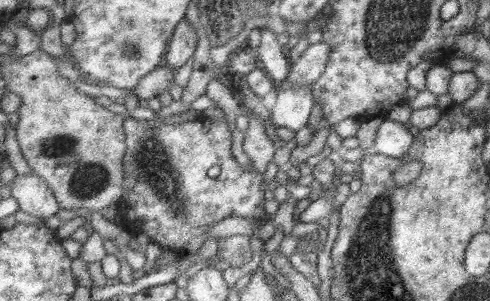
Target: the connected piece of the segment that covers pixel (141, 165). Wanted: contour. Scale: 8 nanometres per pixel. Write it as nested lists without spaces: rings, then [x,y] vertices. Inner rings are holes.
[[[203,114],[199,118],[195,118],[193,121],[186,121],[181,123],[165,124],[161,123],[159,126],[154,126],[153,128],[144,127],[137,119],[125,115],[125,118],[122,122],[122,129],[125,135],[125,154],[123,154],[123,174],[125,180],[133,180],[132,187],[118,200],[117,202],[117,212],[116,214],[120,217],[120,224],[125,227],[128,232],[128,235],[135,236],[139,233],[145,233],[150,242],[158,244],[158,246],[163,249],[179,250],[180,248],[184,249],[187,246],[187,243],[191,238],[197,238],[197,236],[206,236],[209,232],[209,228],[213,224],[223,220],[223,218],[229,218],[229,216],[241,216],[241,218],[247,218],[253,222],[253,227],[249,234],[235,234],[225,237],[217,237],[217,250],[216,254],[219,256],[220,260],[227,262],[229,267],[238,267],[247,264],[251,260],[251,248],[249,247],[249,238],[252,236],[255,238],[258,237],[259,227],[263,223],[269,222],[270,218],[267,216],[264,209],[264,199],[261,190],[259,188],[263,187],[262,176],[255,172],[255,170],[246,171],[244,168],[241,168],[234,158],[231,156],[231,135],[227,130],[227,123],[222,118],[221,121],[213,121],[210,119],[210,116]]]

